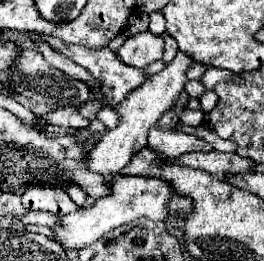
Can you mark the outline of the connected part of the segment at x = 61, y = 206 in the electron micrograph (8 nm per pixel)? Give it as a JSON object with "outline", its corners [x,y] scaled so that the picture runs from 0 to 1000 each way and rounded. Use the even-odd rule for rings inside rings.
{"outline":[[[106,705],[83,743],[83,782],[98,805],[182,805],[220,828],[273,820],[303,797],[242,728],[197,705]]]}

